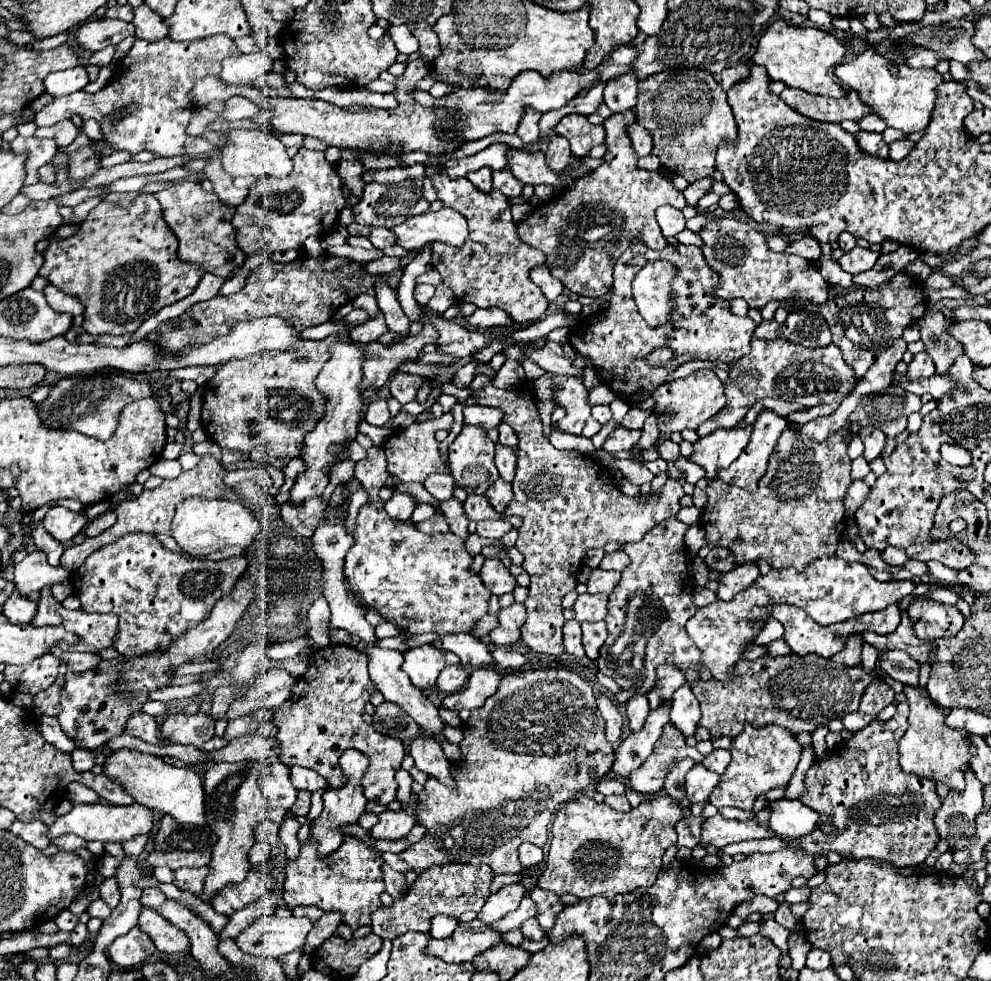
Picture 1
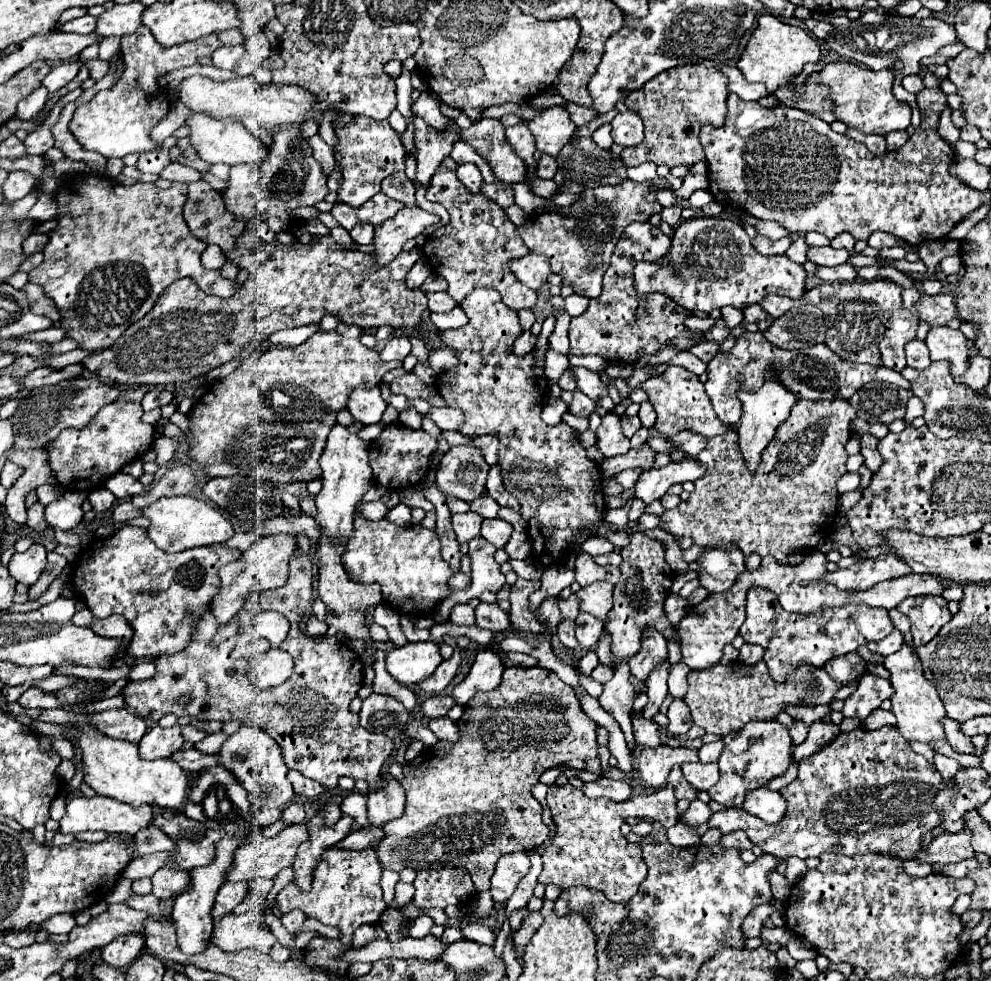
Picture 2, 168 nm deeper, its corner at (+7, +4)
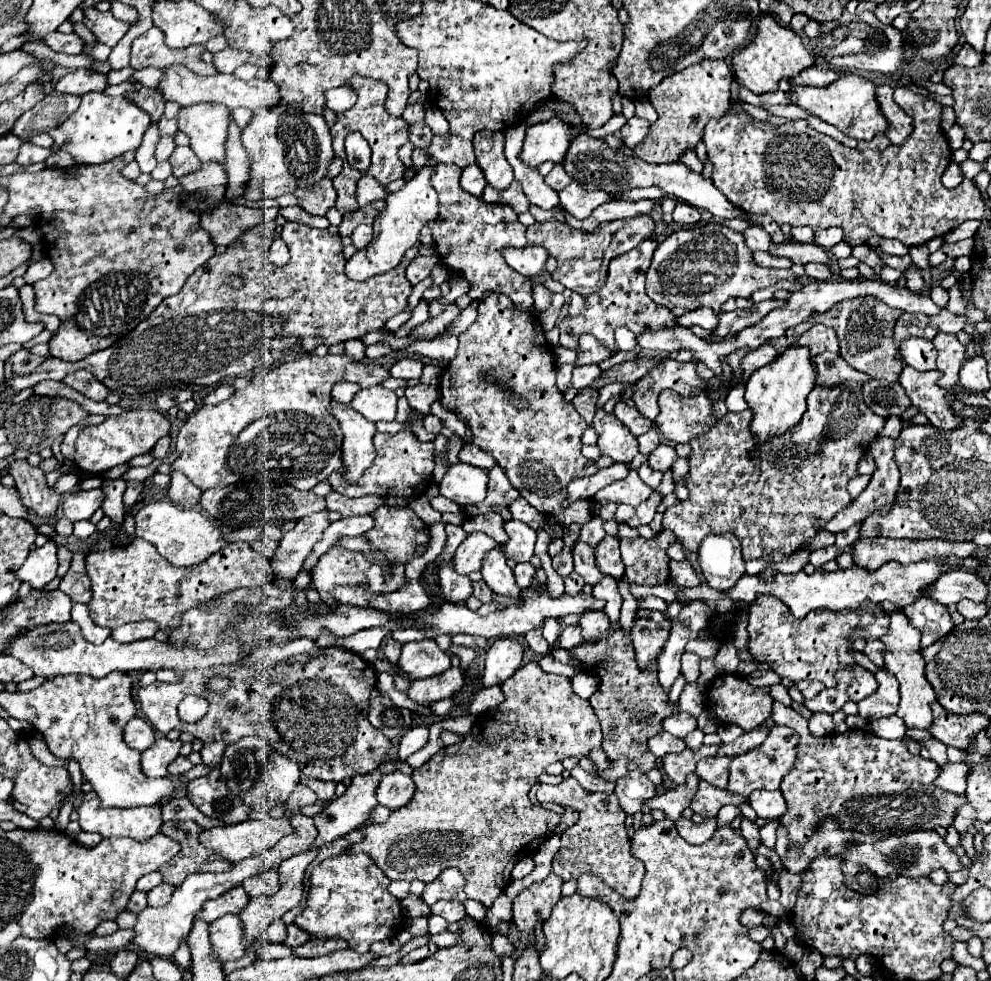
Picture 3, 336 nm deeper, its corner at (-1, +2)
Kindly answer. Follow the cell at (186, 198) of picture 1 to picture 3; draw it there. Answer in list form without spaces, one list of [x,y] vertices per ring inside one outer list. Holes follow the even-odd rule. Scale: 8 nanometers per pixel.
[[[222,205],[212,213],[204,213],[200,225],[208,231],[214,245],[230,245],[244,231],[272,221],[278,217],[278,209],[248,209],[242,205]]]

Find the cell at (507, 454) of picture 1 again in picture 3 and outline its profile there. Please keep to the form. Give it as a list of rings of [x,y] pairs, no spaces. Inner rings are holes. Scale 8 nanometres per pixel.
[[[518,497],[518,499],[510,505],[510,513],[512,513],[514,519],[530,525],[532,529],[542,529],[544,521],[546,521],[544,515],[538,513],[538,511],[536,511],[530,503],[526,503],[526,499],[522,499],[522,497]]]

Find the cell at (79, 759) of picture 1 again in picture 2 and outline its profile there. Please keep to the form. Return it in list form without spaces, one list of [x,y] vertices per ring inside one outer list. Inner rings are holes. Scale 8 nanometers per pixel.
[[[62,759],[62,763],[58,765],[58,777],[68,783],[68,781],[74,777],[74,773],[76,773],[74,761],[72,761],[72,759]]]

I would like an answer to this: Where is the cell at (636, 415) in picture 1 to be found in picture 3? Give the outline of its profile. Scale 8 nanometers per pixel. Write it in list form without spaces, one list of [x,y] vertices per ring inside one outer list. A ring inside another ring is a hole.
[[[654,427],[648,433],[640,435],[638,437],[638,445],[640,445],[640,453],[642,455],[650,455],[660,445],[660,433],[658,433],[658,429]]]

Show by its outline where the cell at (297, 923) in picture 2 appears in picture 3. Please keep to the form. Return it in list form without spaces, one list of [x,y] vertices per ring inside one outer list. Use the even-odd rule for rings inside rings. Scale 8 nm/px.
[[[294,923],[292,925],[286,925],[286,939],[284,939],[284,945],[286,947],[298,947],[298,945],[304,945],[306,941],[310,939],[308,933],[304,933],[302,929],[298,929]]]

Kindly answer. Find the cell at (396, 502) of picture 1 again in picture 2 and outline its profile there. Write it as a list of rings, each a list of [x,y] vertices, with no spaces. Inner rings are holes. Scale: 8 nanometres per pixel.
[[[374,501],[374,503],[362,505],[362,513],[366,519],[384,519],[388,517],[388,507],[382,501]]]

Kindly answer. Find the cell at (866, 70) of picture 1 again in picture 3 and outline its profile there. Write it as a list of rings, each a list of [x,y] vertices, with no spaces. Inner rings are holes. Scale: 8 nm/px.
[[[844,75],[832,85],[826,87],[792,87],[792,93],[788,97],[788,103],[802,107],[810,115],[816,115],[818,119],[838,127],[844,135],[856,139],[856,141],[870,141],[876,133],[884,133],[888,129],[888,121],[882,117],[876,97],[874,97],[874,83],[858,77],[858,75]]]

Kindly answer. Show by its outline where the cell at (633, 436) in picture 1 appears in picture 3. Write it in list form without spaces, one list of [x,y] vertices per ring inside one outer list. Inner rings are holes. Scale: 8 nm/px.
[[[602,407],[594,415],[592,429],[598,433],[598,449],[612,461],[628,463],[634,455],[638,455],[636,437],[626,429],[626,425],[622,425],[612,413],[606,413]]]

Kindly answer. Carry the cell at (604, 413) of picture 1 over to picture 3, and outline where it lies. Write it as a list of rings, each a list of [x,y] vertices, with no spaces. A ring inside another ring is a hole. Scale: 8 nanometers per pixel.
[[[586,387],[586,389],[580,389],[580,393],[574,397],[572,405],[574,409],[578,409],[578,413],[582,415],[582,419],[590,425],[592,423],[592,417],[596,413],[596,401],[598,401],[598,391],[592,389],[592,387]]]

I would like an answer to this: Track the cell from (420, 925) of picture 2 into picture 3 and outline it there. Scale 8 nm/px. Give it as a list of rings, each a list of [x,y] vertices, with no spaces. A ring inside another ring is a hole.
[[[416,917],[416,919],[410,919],[408,923],[408,931],[412,935],[426,935],[428,933],[428,927],[426,927],[426,917]]]

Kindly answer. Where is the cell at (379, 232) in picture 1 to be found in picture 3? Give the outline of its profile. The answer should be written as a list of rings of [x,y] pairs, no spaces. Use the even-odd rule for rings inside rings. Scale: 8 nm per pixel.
[[[360,225],[360,227],[356,227],[354,229],[354,233],[352,233],[352,245],[356,247],[356,249],[364,249],[370,241],[372,241],[372,227],[370,225]]]

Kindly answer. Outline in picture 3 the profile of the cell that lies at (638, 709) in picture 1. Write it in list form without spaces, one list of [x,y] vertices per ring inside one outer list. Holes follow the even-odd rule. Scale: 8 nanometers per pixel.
[[[664,731],[658,733],[658,735],[654,735],[654,739],[648,741],[648,747],[652,749],[652,753],[658,759],[662,759],[666,753],[680,753],[680,751],[686,749],[686,745],[684,745],[682,739],[676,739],[676,737],[672,737],[670,733],[664,733]]]

